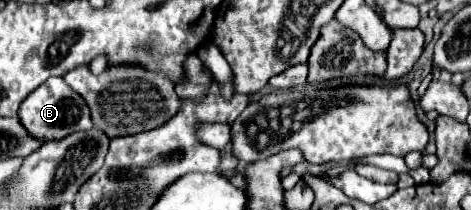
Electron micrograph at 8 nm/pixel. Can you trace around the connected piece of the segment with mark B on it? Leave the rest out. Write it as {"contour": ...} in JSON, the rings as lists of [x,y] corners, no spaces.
{"contour":[[[54,76],[50,80],[46,80],[42,86],[38,86],[38,92],[32,92],[24,102],[22,108],[18,112],[22,124],[26,126],[26,130],[32,136],[38,136],[40,140],[48,142],[48,140],[60,140],[72,132],[78,130],[90,130],[92,124],[92,116],[90,116],[90,108],[86,104],[86,100],[74,92],[64,78]]]}

